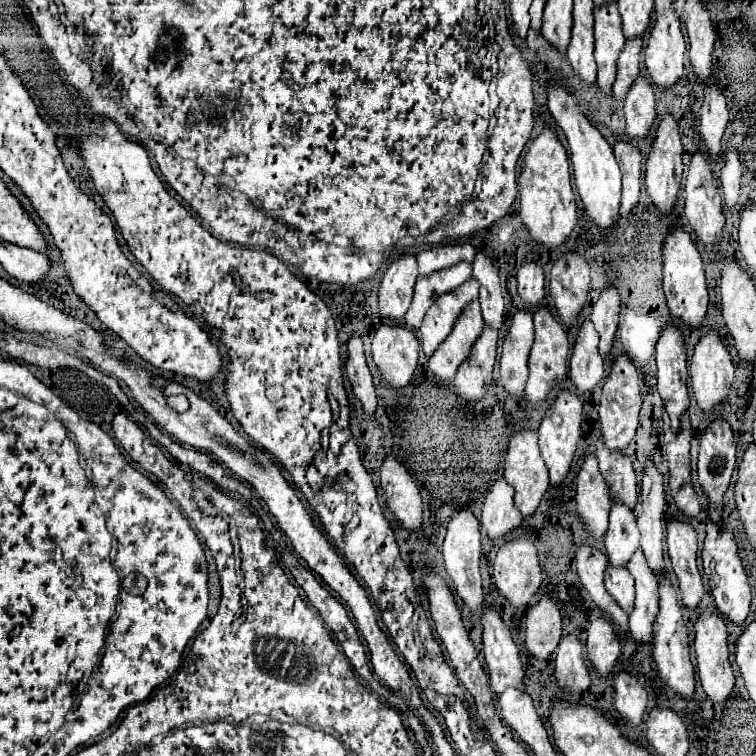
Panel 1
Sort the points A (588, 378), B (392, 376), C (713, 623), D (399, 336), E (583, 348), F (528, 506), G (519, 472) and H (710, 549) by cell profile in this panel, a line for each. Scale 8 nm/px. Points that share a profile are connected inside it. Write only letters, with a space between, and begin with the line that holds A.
A E
B D
C
F G
H

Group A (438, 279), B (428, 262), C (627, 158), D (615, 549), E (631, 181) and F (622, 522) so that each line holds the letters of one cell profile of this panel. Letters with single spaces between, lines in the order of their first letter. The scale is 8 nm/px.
A
B
C E
D F

